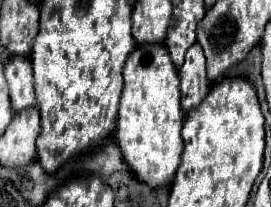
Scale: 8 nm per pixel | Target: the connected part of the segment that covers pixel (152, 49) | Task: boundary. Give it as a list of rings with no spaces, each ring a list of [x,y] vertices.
[[[164,45],[138,47],[124,65],[124,89],[116,121],[116,143],[124,161],[150,187],[170,187],[182,155],[182,121],[178,73]]]

